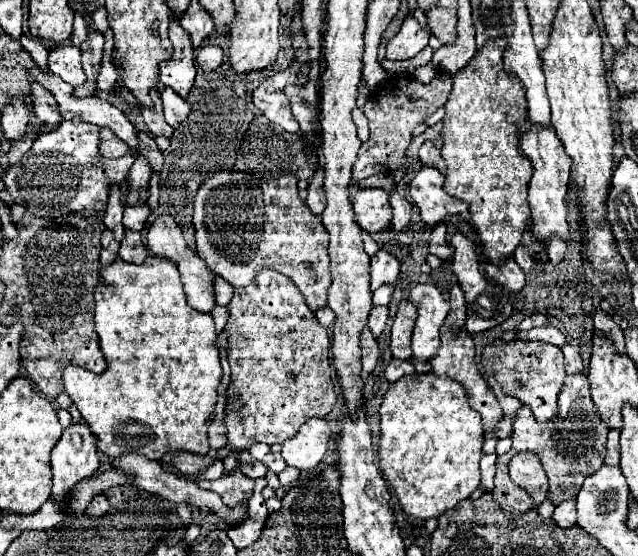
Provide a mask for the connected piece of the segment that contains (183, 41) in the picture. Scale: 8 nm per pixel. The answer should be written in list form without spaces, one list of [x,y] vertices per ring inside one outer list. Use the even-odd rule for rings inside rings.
[[[171,18],[169,24],[169,38],[175,48],[175,54],[171,60],[163,62],[159,72],[161,72],[161,82],[169,88],[173,88],[181,98],[187,98],[193,80],[195,80],[195,62],[193,62],[193,46],[189,40],[189,34],[181,28],[179,20]]]

